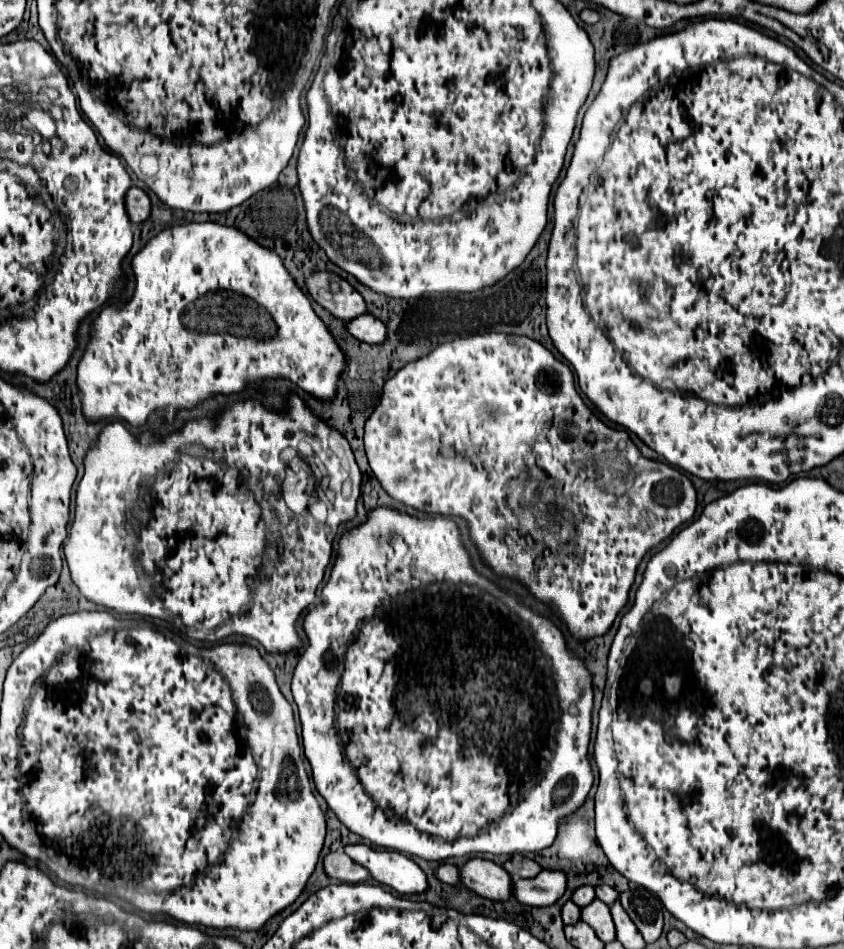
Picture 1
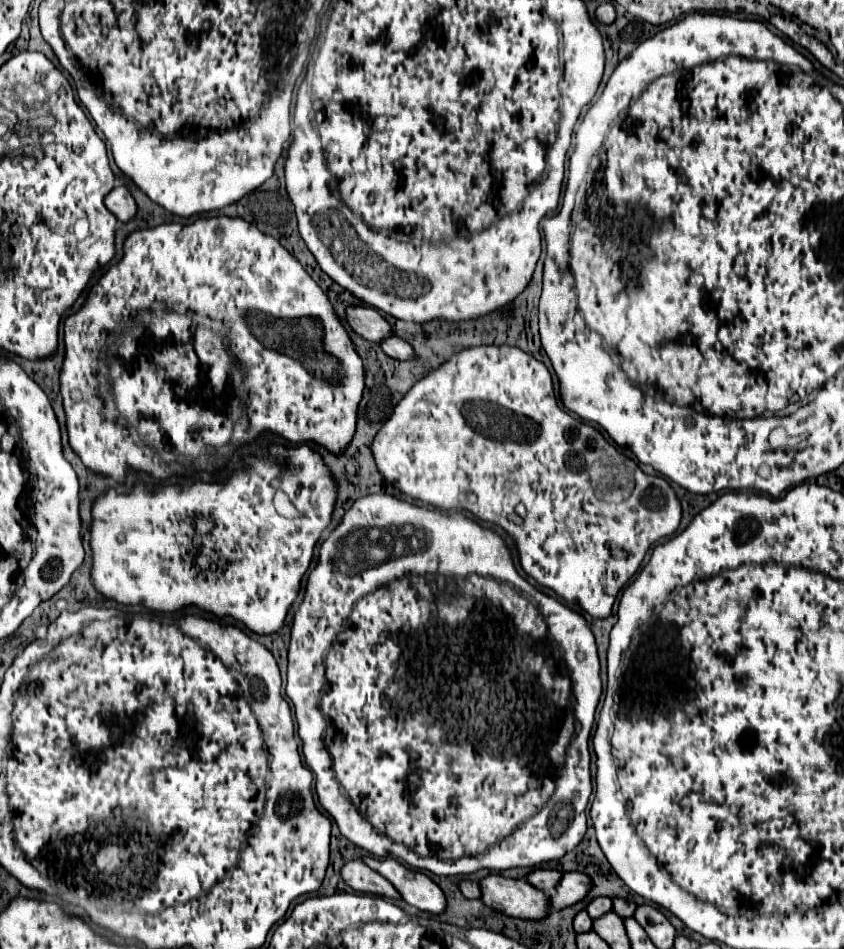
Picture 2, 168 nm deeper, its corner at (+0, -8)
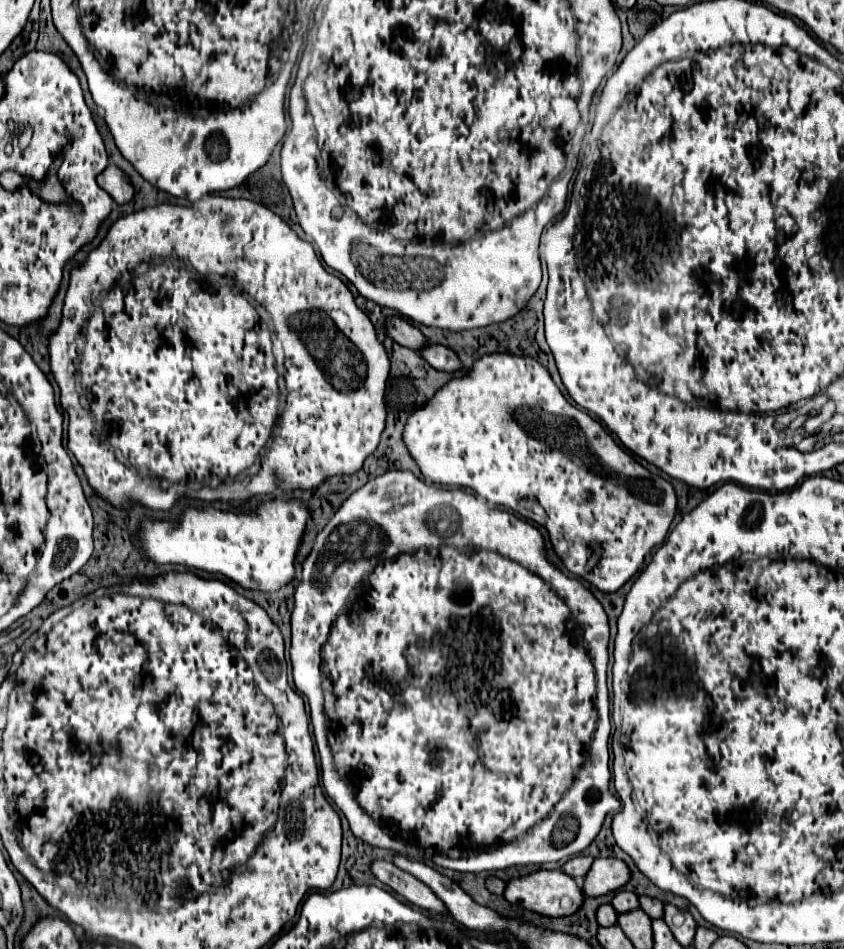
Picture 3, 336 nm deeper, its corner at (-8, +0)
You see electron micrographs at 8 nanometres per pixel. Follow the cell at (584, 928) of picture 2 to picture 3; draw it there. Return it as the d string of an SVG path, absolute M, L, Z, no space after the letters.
M600 905L596 911L596 921L600 927L612 927L616 925L618 913L612 909L612 905Z

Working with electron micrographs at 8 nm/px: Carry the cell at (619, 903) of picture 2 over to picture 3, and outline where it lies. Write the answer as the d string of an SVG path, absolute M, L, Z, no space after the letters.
M642 895L642 897L640 897L640 909L642 909L648 917L652 917L652 919L662 917L662 901L652 899L652 897L648 897L648 895Z

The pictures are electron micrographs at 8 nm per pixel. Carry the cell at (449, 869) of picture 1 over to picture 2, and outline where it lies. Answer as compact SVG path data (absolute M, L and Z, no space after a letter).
M462 881L462 883L460 883L460 891L462 891L464 897L468 897L468 899L480 899L480 897L482 897L480 883L478 883L478 881Z

